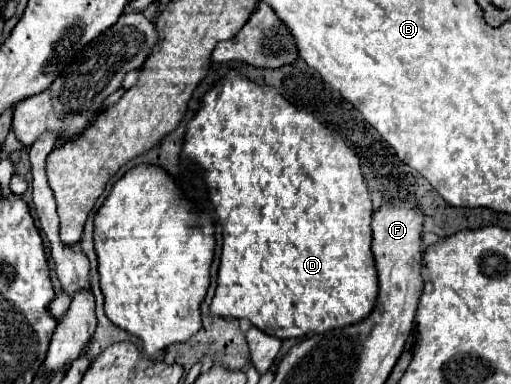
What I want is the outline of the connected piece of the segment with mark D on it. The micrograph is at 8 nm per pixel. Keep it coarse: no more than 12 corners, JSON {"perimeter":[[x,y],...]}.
{"perimeter":[[233,73],[187,125],[223,227],[211,313],[363,321],[357,155]]}

